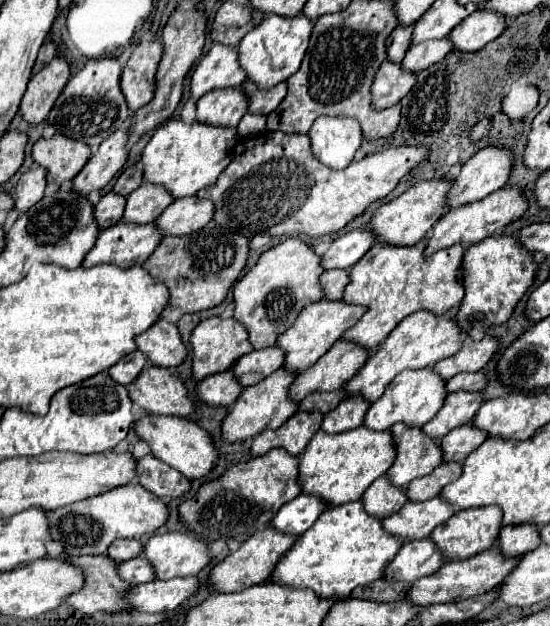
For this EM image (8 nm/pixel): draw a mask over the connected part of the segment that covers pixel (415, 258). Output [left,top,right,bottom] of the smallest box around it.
[340,240,464,350]

